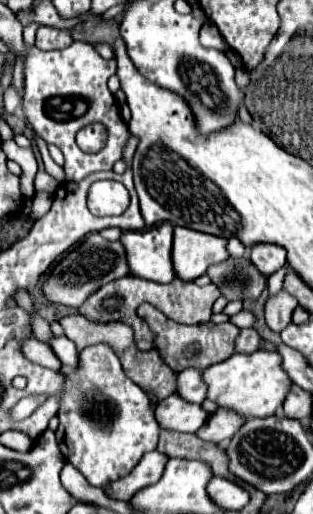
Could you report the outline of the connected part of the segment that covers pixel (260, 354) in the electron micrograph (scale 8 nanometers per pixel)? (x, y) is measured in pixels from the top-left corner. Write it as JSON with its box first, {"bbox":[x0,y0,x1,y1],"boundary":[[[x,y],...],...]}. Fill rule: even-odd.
{"bbox":[203,351,291,419],"boundary":[[[255,351],[251,355],[233,353],[229,359],[207,367],[203,371],[203,381],[207,385],[207,399],[247,419],[279,415],[279,407],[291,387],[291,381],[279,365],[279,355],[275,355],[275,351]]]}

